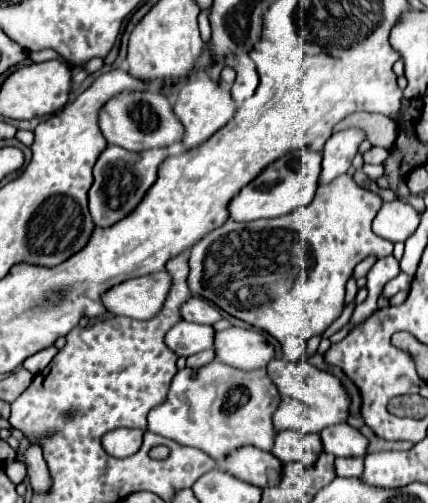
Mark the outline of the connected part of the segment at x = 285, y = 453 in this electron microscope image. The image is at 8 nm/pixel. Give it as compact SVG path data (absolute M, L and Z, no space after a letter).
M278 431L272 447L272 455L282 463L300 461L304 467L314 465L322 453L322 441L314 435L302 435L300 431Z

